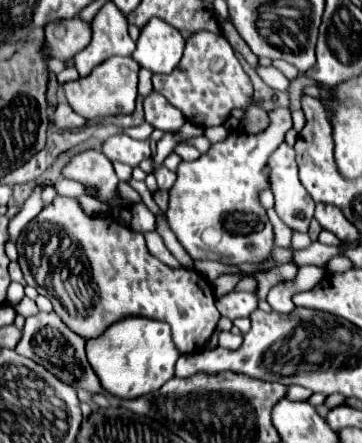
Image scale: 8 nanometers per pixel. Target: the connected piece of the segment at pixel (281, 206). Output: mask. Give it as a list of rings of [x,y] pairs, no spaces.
[[[282,144],[268,162],[272,194],[276,198],[276,214],[280,220],[298,232],[308,232],[314,200],[308,196],[306,188],[298,180],[298,166],[294,160],[294,150],[288,144]]]

